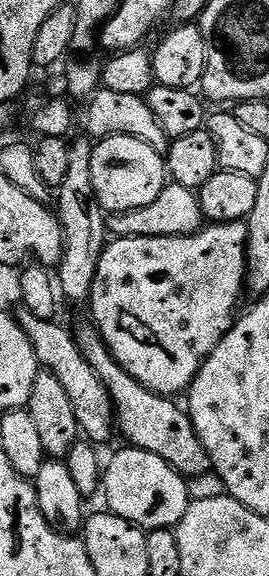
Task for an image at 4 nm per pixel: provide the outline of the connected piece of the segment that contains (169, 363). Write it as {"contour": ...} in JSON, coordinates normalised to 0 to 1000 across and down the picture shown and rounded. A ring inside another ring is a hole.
{"contour":[[[851,384],[840,387],[784,387],[740,399],[710,405],[699,411],[431,411],[383,434],[375,450],[361,457],[361,477],[346,484],[338,500],[338,550],[349,569],[368,573],[383,585],[383,594],[405,602],[405,609],[424,616],[428,628],[509,665],[524,665],[543,675],[595,686],[669,686],[691,684],[706,677],[717,658],[740,648],[740,639],[766,627],[770,620],[822,595],[833,582],[859,573],[862,564],[881,556],[874,535],[888,530],[888,514],[911,509],[911,490],[918,486],[918,394],[900,384]]]}

